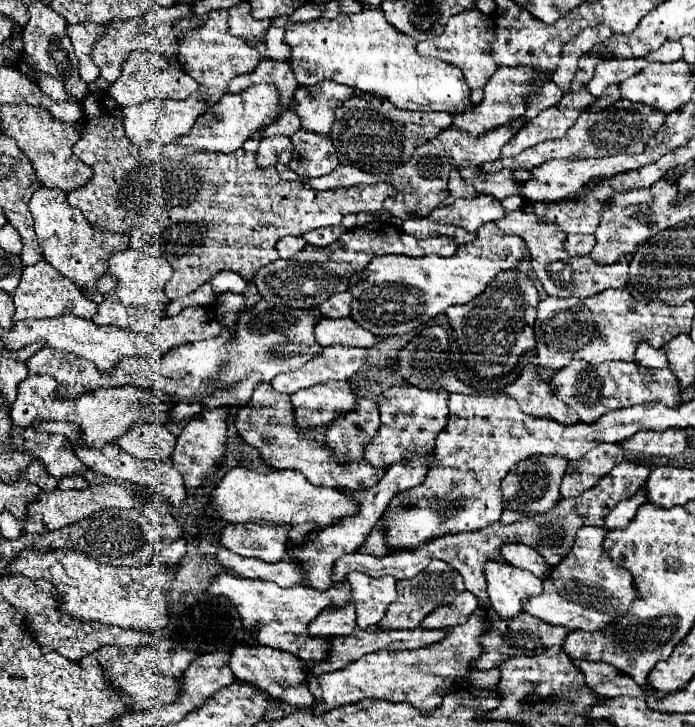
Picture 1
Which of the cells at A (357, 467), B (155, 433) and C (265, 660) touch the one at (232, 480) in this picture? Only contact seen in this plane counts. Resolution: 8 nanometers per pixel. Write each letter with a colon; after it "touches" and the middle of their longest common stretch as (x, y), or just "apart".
A: touches (310, 481)
B: apart
C: apart

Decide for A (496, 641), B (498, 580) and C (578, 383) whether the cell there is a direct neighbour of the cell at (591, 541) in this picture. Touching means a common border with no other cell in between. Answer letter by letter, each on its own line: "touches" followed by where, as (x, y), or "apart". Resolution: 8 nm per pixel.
A: touches (546, 621)
B: touches (533, 596)
C: apart

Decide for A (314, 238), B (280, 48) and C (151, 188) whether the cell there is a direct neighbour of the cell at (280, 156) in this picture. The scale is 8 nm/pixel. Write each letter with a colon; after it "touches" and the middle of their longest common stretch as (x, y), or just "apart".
A: apart
B: apart
C: touches (261, 167)

